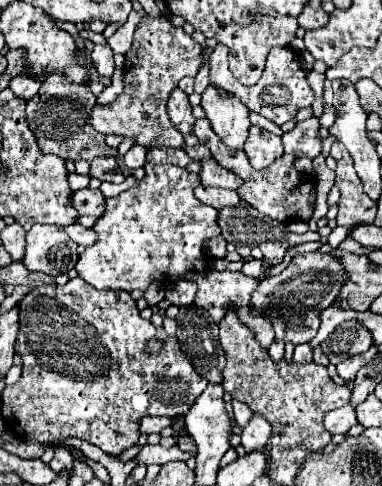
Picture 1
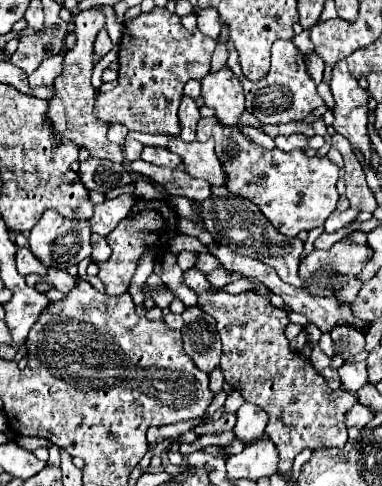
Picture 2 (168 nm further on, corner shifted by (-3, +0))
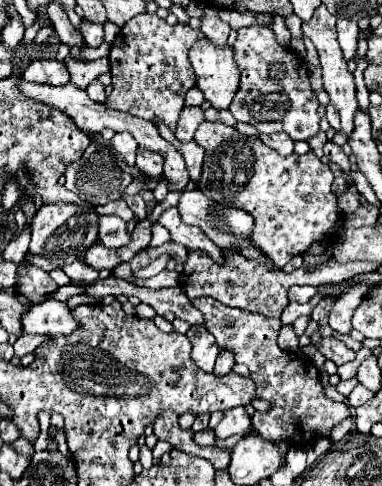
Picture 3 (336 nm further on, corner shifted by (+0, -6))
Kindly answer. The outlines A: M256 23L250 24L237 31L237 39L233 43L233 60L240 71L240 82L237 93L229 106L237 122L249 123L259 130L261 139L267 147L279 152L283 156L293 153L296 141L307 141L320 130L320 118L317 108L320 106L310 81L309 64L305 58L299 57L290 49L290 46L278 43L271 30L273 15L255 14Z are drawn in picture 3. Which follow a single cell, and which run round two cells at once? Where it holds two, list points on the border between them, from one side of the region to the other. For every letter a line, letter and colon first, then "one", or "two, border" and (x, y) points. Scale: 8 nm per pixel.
A: two, border (260, 134), (283, 131), (295, 141)

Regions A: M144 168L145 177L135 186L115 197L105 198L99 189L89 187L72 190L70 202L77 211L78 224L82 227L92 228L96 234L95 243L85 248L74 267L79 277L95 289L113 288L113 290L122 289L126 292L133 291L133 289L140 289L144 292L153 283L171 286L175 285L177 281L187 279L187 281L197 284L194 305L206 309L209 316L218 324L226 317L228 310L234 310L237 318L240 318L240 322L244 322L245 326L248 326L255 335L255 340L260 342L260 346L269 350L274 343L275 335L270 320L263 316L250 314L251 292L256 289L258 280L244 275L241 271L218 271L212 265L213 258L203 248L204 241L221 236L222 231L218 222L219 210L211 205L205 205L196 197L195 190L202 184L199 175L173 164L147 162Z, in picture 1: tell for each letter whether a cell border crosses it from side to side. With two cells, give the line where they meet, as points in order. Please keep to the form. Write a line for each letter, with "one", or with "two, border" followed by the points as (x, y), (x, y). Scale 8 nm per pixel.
A: two, border (106, 198), (105, 208), (92, 227)

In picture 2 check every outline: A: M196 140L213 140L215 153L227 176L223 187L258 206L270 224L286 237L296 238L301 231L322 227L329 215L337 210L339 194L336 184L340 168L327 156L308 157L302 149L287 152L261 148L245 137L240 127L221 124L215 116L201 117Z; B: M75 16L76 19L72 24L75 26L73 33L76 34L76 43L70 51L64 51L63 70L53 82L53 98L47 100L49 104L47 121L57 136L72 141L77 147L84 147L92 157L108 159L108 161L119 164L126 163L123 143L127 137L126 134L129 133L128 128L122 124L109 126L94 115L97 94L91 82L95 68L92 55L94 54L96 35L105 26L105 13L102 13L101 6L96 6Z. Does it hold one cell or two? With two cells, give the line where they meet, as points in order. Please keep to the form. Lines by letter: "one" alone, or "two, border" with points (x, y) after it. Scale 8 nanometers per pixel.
A: one
B: two, border (109, 126), (106, 136), (111, 141), (118, 142), (122, 146)

